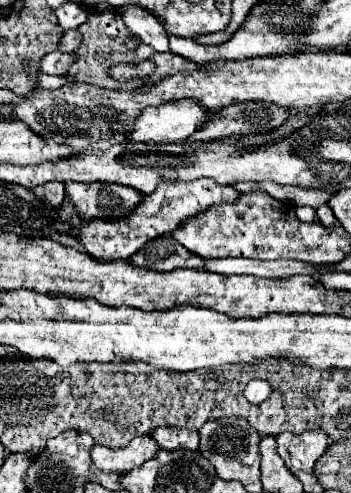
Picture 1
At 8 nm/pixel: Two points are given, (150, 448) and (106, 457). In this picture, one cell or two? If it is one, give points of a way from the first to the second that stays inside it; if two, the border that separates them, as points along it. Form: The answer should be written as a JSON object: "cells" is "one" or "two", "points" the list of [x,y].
{"cells":"one","points":[[128,456]]}

